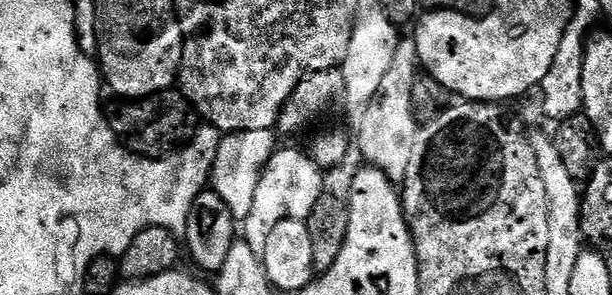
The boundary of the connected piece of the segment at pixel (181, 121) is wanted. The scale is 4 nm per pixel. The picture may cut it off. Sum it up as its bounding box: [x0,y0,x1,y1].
[108,89,196,157]

